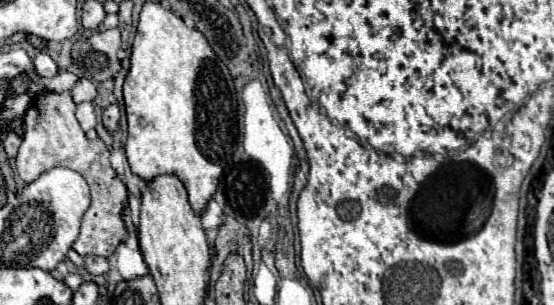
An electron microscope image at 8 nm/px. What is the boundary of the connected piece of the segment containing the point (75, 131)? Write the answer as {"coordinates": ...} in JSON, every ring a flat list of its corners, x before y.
{"coordinates":[[42,91,36,97,32,97,32,103,24,115,24,135,16,155,16,171,24,183,32,183,34,179,38,179,40,173,52,167,68,167,72,171,78,171,90,185,92,203,86,215,82,217,82,231,72,249,82,257,110,257,116,251,116,247,128,237,124,225,124,207,128,203,128,191,108,161,110,151,106,149,104,141,88,141,74,111,76,103,72,101,70,91]]}

